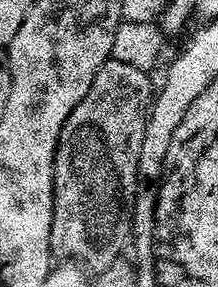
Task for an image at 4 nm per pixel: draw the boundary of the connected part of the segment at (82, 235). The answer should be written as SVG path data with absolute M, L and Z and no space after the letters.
M114 59L106 61L97 71L95 82L89 87L89 93L85 95L85 99L81 99L81 103L73 111L73 115L69 115L69 119L61 131L59 149L55 153L55 210L53 211L53 227L51 228L51 248L58 256L60 253L63 259L78 259L80 262L88 261L89 264L96 265L95 269L100 271L109 267L111 263L121 257L119 241L125 240L126 237L128 240L132 236L133 206L135 194L139 191L139 170L141 168L139 156L141 155L141 147L145 143L147 119L153 104L153 89L151 93L149 77L148 71L130 66L129 63Z

